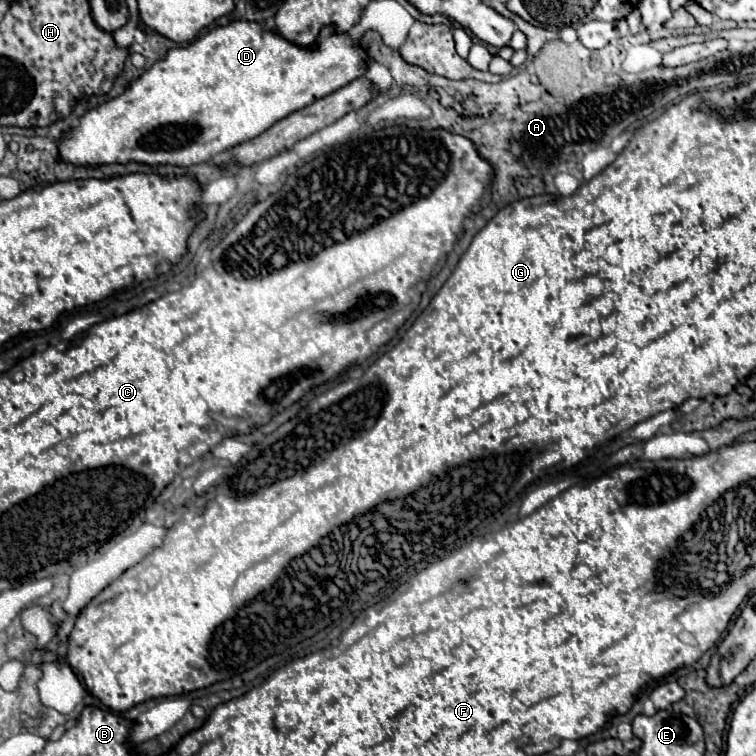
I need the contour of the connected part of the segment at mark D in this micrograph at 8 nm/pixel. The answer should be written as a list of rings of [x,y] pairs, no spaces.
[[[232,21],[226,27],[208,31],[190,45],[170,49],[164,59],[156,61],[132,81],[122,95],[88,109],[80,117],[80,125],[62,135],[60,157],[72,161],[72,165],[126,165],[130,161],[142,165],[198,165],[234,145],[258,137],[286,115],[358,79],[364,75],[364,61],[364,49],[352,45],[348,35],[334,33],[332,27],[324,27],[318,37],[318,49],[308,51],[272,33],[262,23]]]

